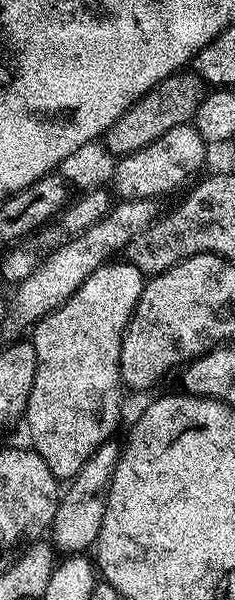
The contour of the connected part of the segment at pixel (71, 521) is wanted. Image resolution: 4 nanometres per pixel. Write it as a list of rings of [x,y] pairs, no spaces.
[[[114,438],[105,440],[94,451],[92,458],[84,462],[84,466],[75,474],[74,479],[69,481],[67,488],[70,489],[67,492],[65,489],[61,493],[58,509],[54,515],[52,536],[54,532],[53,539],[61,551],[63,548],[63,553],[82,554],[97,545],[100,526],[104,522],[106,494],[110,490],[110,480],[113,479],[120,461],[120,445],[118,446],[116,441],[117,439]]]

